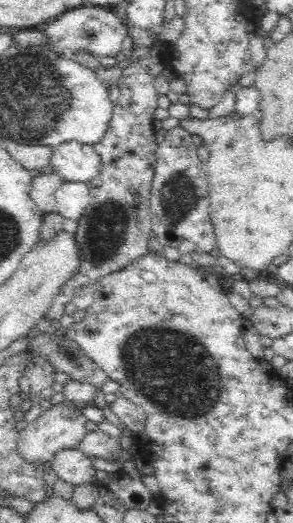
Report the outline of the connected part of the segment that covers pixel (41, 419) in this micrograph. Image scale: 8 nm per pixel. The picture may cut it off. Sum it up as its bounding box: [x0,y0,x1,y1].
[18,400,87,466]

